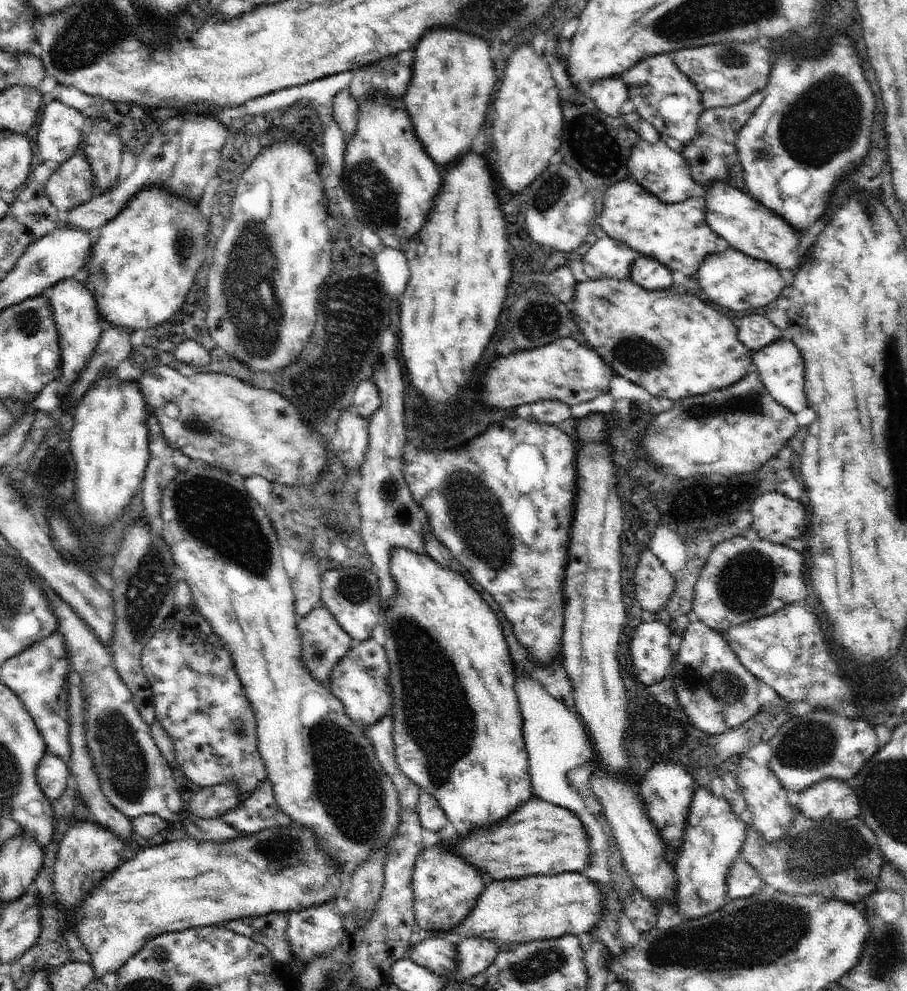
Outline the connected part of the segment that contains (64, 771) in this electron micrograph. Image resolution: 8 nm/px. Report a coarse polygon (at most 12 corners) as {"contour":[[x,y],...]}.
{"contour":[[45,755],[36,782],[51,802],[71,783],[65,760]]}

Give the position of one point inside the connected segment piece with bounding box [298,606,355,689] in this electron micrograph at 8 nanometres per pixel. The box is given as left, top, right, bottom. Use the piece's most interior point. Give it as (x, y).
(324, 643)

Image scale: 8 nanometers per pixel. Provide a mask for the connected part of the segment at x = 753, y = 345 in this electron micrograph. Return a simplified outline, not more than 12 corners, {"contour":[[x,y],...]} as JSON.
{"contour":[[760,315],[738,321],[738,340],[753,352],[785,332]]}

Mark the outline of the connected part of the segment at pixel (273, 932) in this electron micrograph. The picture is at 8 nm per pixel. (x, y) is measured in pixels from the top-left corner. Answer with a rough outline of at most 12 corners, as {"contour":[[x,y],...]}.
{"contour":[[286,916],[230,920],[218,926],[266,946],[272,958],[293,958],[286,938]]}

